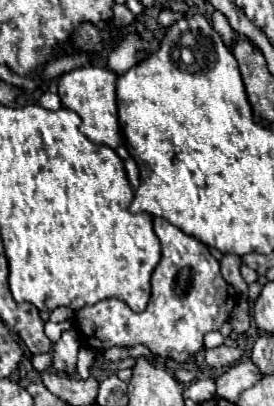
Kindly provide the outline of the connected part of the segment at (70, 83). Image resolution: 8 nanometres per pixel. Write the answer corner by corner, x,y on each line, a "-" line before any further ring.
88,65
80,69
72,69
58,79
58,95
64,107
72,109
80,115
82,125
80,131
94,143
108,145
116,149
122,141
120,123
118,123
118,109
116,109
116,75
104,67

